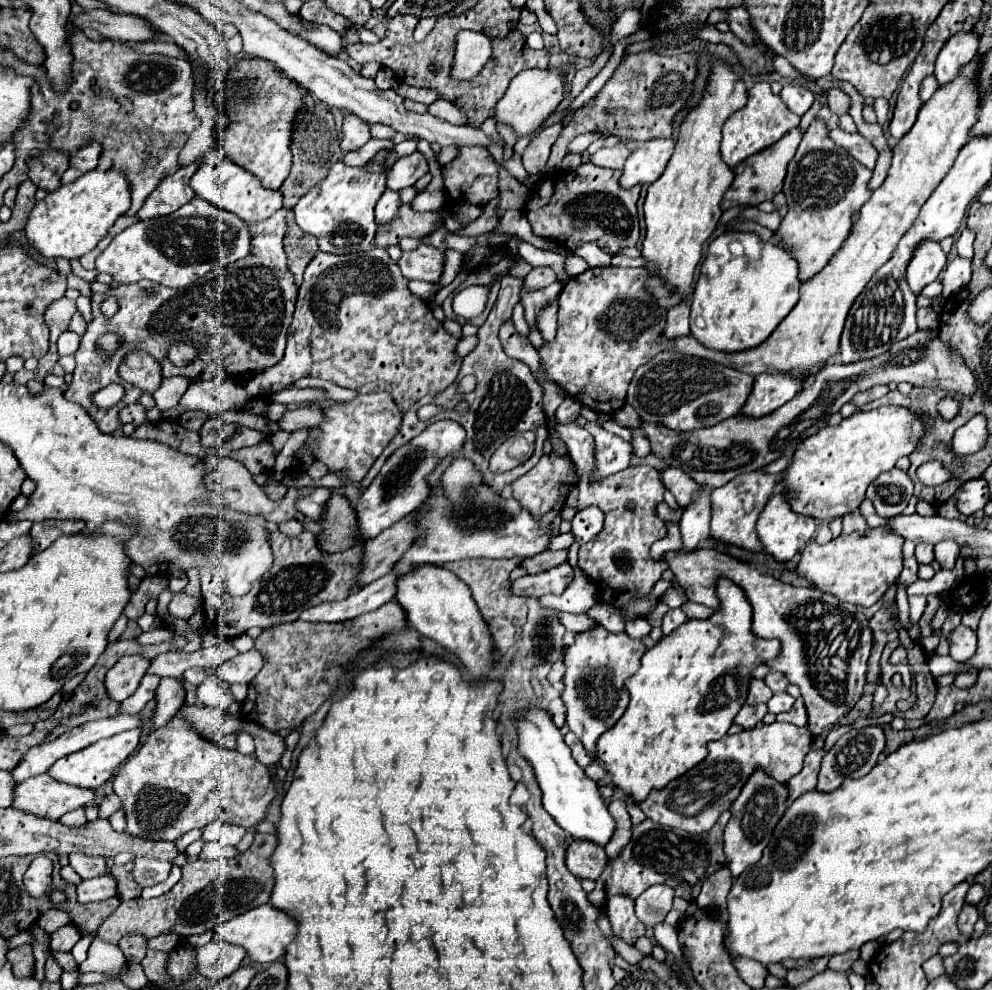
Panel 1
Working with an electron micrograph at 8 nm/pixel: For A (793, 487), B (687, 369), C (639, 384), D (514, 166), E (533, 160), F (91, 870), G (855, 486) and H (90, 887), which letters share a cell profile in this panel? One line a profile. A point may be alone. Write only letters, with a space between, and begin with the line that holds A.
A G
B C
D
E
F
H

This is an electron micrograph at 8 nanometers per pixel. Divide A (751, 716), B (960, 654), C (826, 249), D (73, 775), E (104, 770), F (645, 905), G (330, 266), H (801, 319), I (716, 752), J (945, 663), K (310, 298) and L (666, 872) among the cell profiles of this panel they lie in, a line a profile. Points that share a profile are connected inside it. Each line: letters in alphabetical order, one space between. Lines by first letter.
A
B
C
D E
F
G K
H
I
J
L

